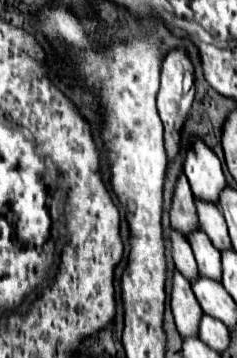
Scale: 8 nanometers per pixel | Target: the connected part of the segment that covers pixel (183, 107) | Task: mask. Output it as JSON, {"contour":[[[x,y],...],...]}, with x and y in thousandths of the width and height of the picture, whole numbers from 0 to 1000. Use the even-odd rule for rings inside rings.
{"contour":[[[730,134],[730,140],[705,145],[705,156],[688,168],[679,246],[671,246],[671,263],[662,263],[662,302],[671,302],[679,341],[696,352],[696,413],[705,413],[713,447],[730,447],[747,419],[755,419],[755,402],[764,402],[755,369],[764,369],[781,324],[806,302],[814,268],[823,268],[823,223],[814,223],[814,179],[806,179],[797,145],[781,134]]]}

